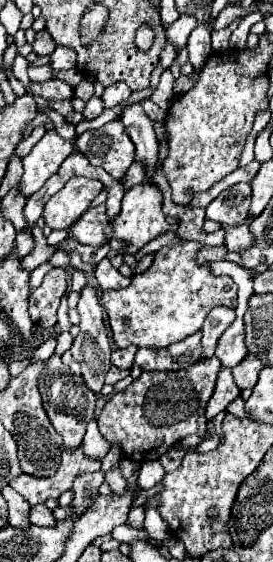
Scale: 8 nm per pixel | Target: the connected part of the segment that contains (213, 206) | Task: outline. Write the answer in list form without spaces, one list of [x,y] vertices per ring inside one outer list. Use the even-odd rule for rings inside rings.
[[[238,183],[226,191],[222,191],[208,207],[206,217],[218,221],[222,227],[234,227],[248,221],[250,213],[252,187],[250,183]]]

